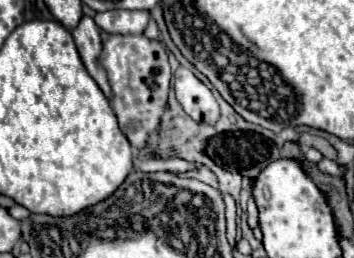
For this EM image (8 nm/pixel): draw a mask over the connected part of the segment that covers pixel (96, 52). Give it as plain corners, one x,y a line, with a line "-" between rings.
84,16
80,20
80,24
72,30
72,36
74,36
74,42
78,46
78,52
80,52
80,58
88,70
88,74
96,80
96,84
100,86
100,90
106,94
106,98
112,98
112,90
110,90
110,84
108,84
108,78
106,78
106,72
104,68
100,66
100,50
102,50
102,40
100,40
100,28
94,24
92,18

